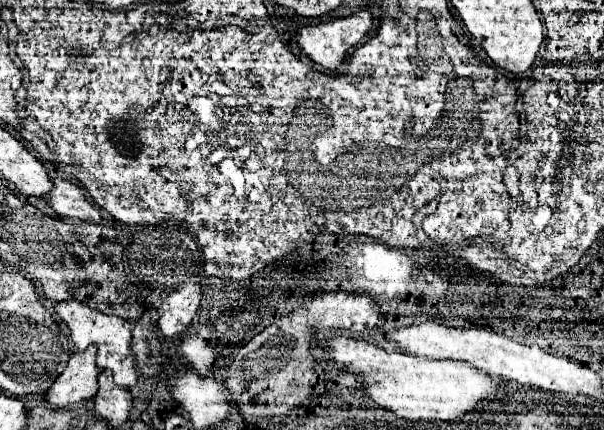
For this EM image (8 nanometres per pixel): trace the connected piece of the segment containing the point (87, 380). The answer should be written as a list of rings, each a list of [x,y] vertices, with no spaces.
[[[95,348],[77,352],[69,358],[65,370],[57,376],[51,388],[45,392],[45,404],[55,408],[69,408],[77,402],[89,400],[97,394],[97,374]]]

